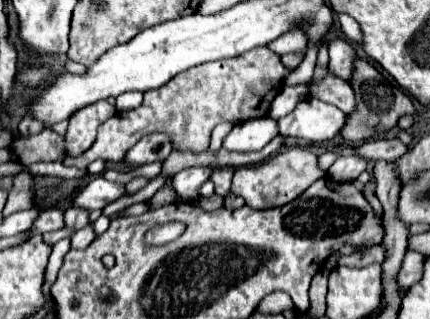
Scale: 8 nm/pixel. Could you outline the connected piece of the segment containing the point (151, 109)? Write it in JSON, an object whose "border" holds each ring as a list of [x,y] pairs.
{"border":[[[260,46],[258,50],[250,50],[248,54],[240,54],[236,58],[224,58],[216,62],[204,62],[186,70],[184,74],[176,74],[168,86],[160,90],[148,90],[144,94],[144,102],[134,110],[116,112],[108,118],[100,130],[98,138],[80,156],[66,156],[66,166],[84,166],[84,162],[106,160],[106,162],[120,162],[128,148],[132,148],[140,138],[152,132],[162,132],[170,136],[172,150],[190,150],[190,152],[204,152],[210,144],[210,134],[214,126],[222,122],[240,124],[254,118],[264,118],[270,110],[272,100],[278,96],[282,88],[282,80],[292,70],[286,68],[278,54],[270,48]]]}

